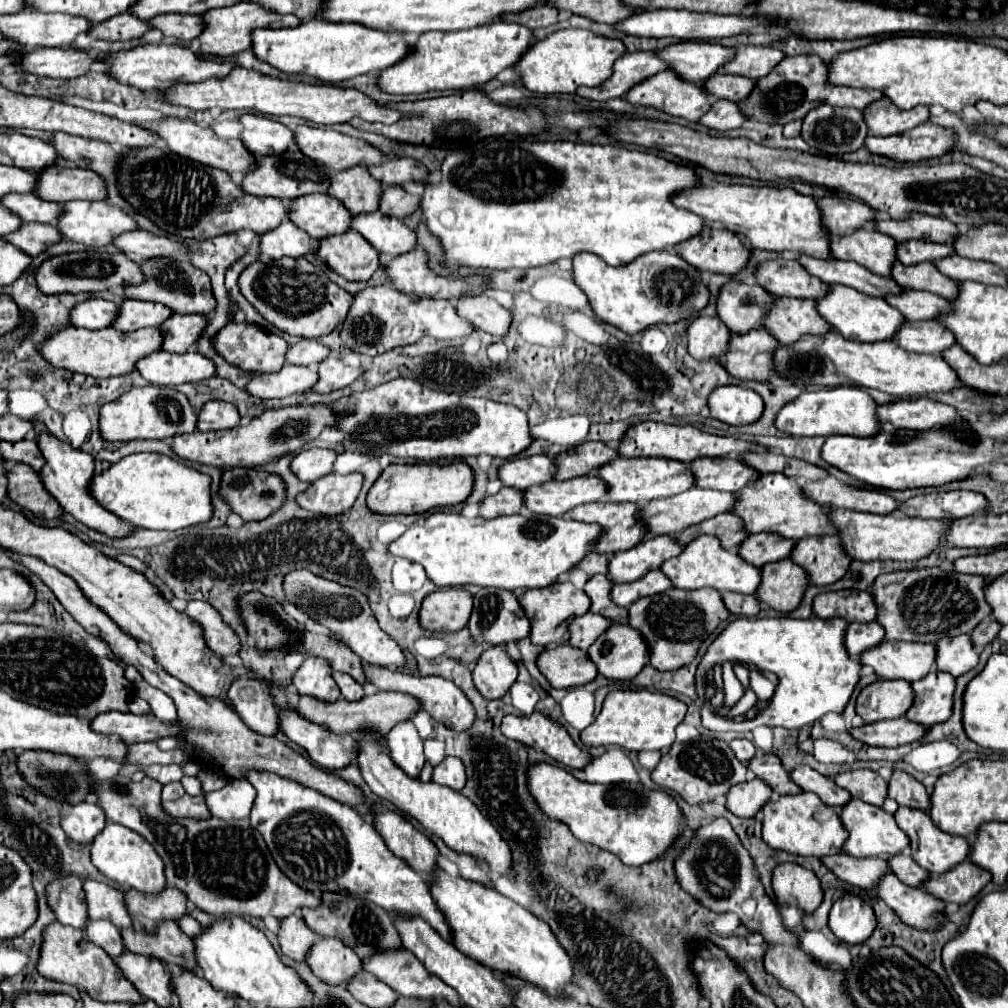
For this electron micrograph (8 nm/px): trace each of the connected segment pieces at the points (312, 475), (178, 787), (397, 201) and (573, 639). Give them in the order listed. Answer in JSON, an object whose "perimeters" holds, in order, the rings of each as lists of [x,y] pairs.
{"perimeters":[[[[312,448],[312,450],[304,450],[300,452],[292,464],[290,470],[302,480],[302,482],[314,482],[326,474],[330,474],[332,464],[336,460],[336,452],[334,450],[320,450],[320,448]]],[[[170,782],[162,788],[162,800],[176,800],[184,794],[184,788],[180,782]]],[[[388,186],[380,198],[380,212],[396,218],[406,218],[420,208],[420,196],[402,190],[400,186]]],[[[586,612],[580,618],[574,618],[572,626],[568,626],[568,644],[580,650],[588,650],[588,646],[610,626],[612,622],[608,618],[602,618],[600,614]]]]}

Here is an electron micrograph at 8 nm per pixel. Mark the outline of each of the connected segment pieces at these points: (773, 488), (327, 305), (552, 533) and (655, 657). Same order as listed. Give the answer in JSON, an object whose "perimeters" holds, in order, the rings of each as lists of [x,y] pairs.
{"perimeters":[[[[774,472],[758,474],[756,480],[750,482],[750,486],[744,486],[744,490],[738,492],[736,506],[732,506],[730,512],[742,518],[748,534],[772,532],[792,540],[800,540],[804,536],[818,536],[818,534],[836,534],[836,528],[832,528],[832,524],[828,522],[826,510],[816,502],[808,500],[802,488],[796,482],[790,482],[784,474],[774,474]]],[[[268,258],[264,262],[254,262],[240,274],[240,290],[270,324],[302,338],[320,338],[334,332],[352,306],[352,294],[334,284],[306,258]]],[[[434,512],[422,526],[410,526],[388,550],[392,556],[422,564],[428,578],[438,588],[466,584],[502,590],[544,588],[550,586],[558,574],[576,566],[592,550],[600,534],[602,530],[598,524],[584,524],[558,516],[512,514],[484,520],[452,512]]],[[[668,588],[660,594],[636,600],[628,608],[628,612],[630,612],[630,626],[644,636],[650,648],[650,664],[656,670],[676,670],[692,662],[702,640],[710,636],[720,622],[730,618],[730,612],[722,602],[720,592],[712,588],[700,588],[700,590]]]]}

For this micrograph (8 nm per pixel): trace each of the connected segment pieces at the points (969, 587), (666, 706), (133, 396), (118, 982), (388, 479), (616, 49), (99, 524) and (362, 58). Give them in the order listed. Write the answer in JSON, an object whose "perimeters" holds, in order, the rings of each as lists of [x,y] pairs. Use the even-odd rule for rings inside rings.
{"perimeters":[[[[916,568],[880,574],[870,592],[878,606],[876,622],[886,630],[884,640],[936,644],[940,638],[972,632],[974,626],[990,614],[984,600],[984,584],[982,576],[944,572],[942,568]]],[[[612,690],[604,698],[602,710],[596,720],[580,732],[586,746],[620,746],[626,750],[668,750],[674,742],[674,728],[684,720],[686,704],[650,690]]],[[[162,386],[132,388],[130,392],[122,394],[120,400],[104,404],[100,408],[100,436],[108,442],[172,438],[176,434],[192,432],[194,428],[196,428],[196,414],[188,404],[186,396],[174,388],[162,388]]],[[[60,922],[44,930],[38,972],[48,980],[72,984],[100,1002],[126,1002],[130,1006],[144,1002],[144,996],[138,994],[138,990],[128,982],[128,978],[124,978],[124,974],[120,974],[116,962],[100,946],[88,942],[88,938],[84,938],[84,932],[74,930],[70,926],[62,926]]],[[[464,462],[454,464],[390,464],[372,484],[366,502],[378,514],[418,514],[434,506],[448,506],[466,500],[472,492],[472,470]]],[[[558,30],[532,42],[532,50],[512,66],[520,72],[522,84],[534,94],[574,94],[578,86],[598,86],[612,74],[612,64],[624,52],[620,40],[602,38],[588,30]]],[[[48,430],[40,432],[36,436],[36,442],[40,446],[40,452],[46,460],[44,468],[40,470],[40,476],[42,476],[42,484],[44,488],[58,500],[58,504],[62,506],[64,512],[72,514],[76,520],[80,520],[82,524],[98,530],[98,532],[104,532],[108,536],[126,536],[132,526],[124,524],[118,516],[114,516],[112,512],[108,512],[106,508],[102,508],[90,494],[88,494],[88,484],[90,484],[90,478],[94,474],[94,458],[78,448],[74,448],[72,444],[68,442],[62,442],[58,440],[56,436],[52,436]]],[[[320,18],[302,22],[294,28],[254,30],[250,48],[258,60],[268,62],[272,68],[278,68],[284,74],[302,74],[322,82],[340,82],[366,72],[380,72],[400,62],[410,50],[400,32],[368,30],[366,26],[358,26],[352,22],[336,24],[324,22]]]]}

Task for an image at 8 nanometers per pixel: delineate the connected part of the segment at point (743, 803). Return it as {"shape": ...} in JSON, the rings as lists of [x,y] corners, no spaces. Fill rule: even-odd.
{"shape":[[[760,778],[732,786],[726,796],[726,808],[740,818],[752,818],[772,798],[772,790]]]}

